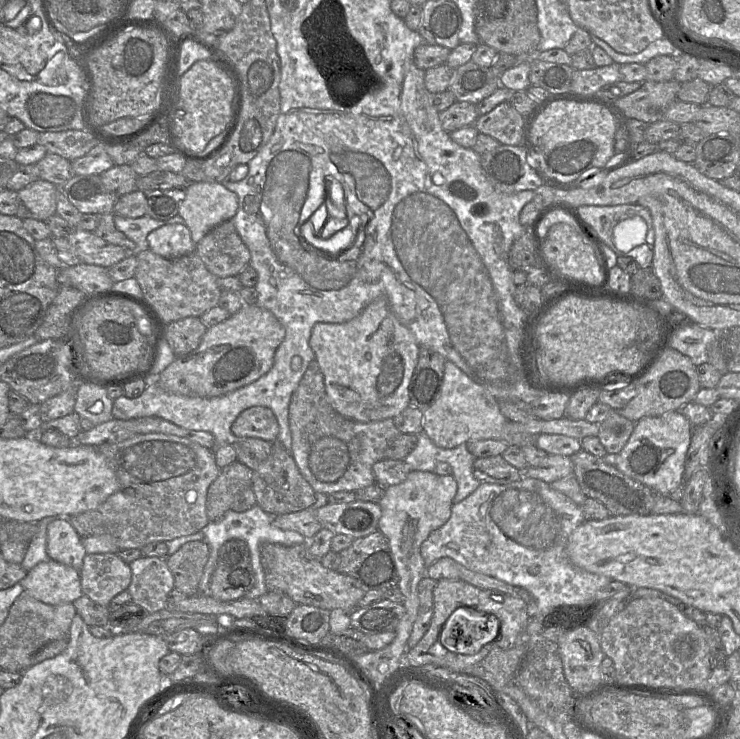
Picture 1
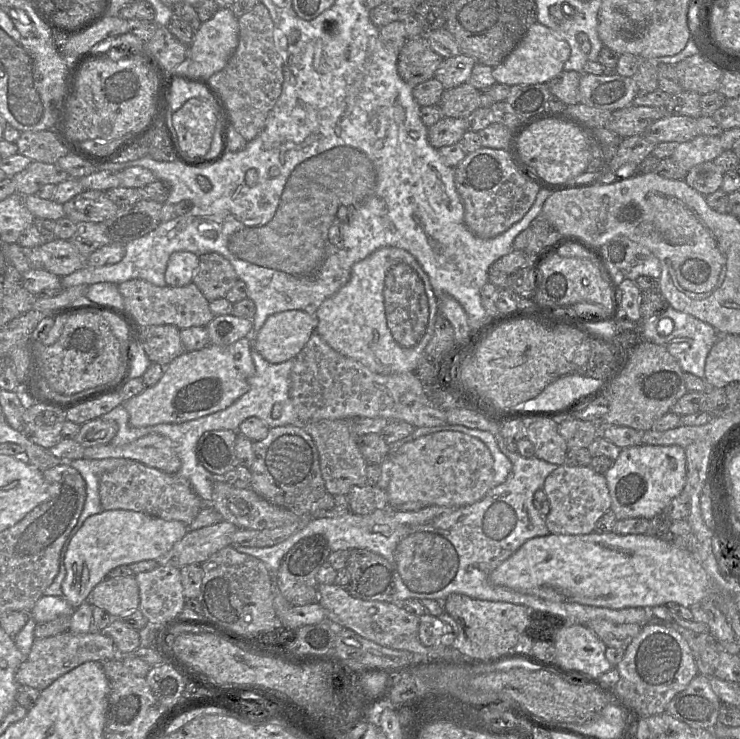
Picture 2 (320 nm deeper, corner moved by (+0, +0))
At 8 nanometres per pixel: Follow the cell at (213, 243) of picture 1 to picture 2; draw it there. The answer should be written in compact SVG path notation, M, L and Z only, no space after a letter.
M217 252L199 256L199 265L192 282L208 301L225 298L239 280L231 263Z

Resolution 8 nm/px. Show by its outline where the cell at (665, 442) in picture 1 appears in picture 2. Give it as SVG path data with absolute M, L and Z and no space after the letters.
M648 445L622 448L613 466L605 474L610 497L611 509L618 520L628 518L652 519L656 514L663 512L670 501L680 495L686 484L686 453L685 448L679 445Z

